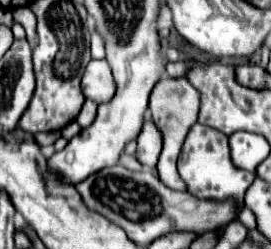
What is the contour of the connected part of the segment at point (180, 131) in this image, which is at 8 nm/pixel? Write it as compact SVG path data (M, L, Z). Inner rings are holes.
M161 77L159 83L153 87L151 91L151 101L149 101L149 111L153 121L157 123L157 127L163 133L163 151L157 163L159 169L159 179L169 187L169 189L177 189L177 191L187 191L185 181L179 177L177 173L177 157L181 153L183 141L189 133L189 129L197 123L197 113L199 113L199 91L187 81L187 77L179 77L179 79L171 79L171 77Z

